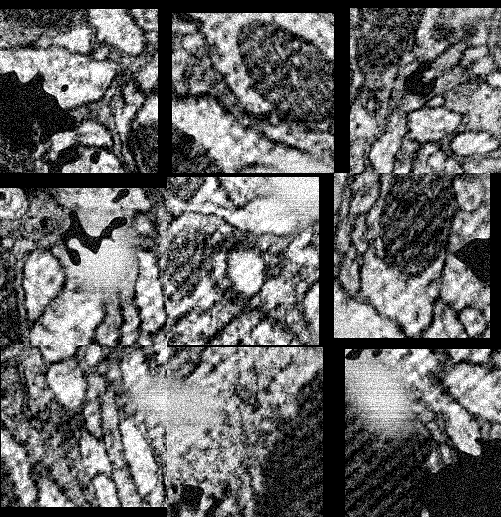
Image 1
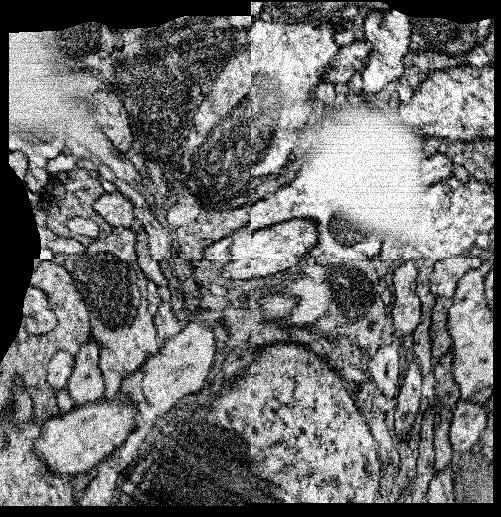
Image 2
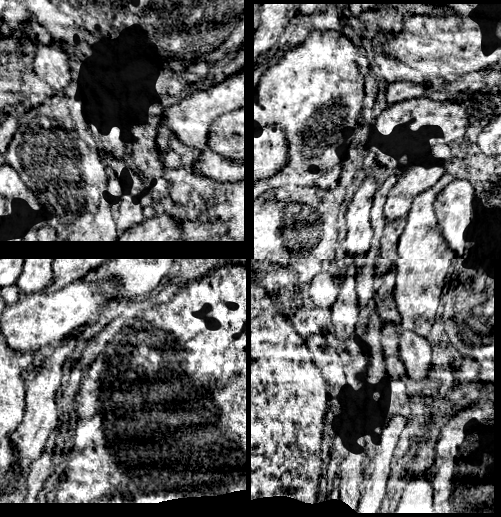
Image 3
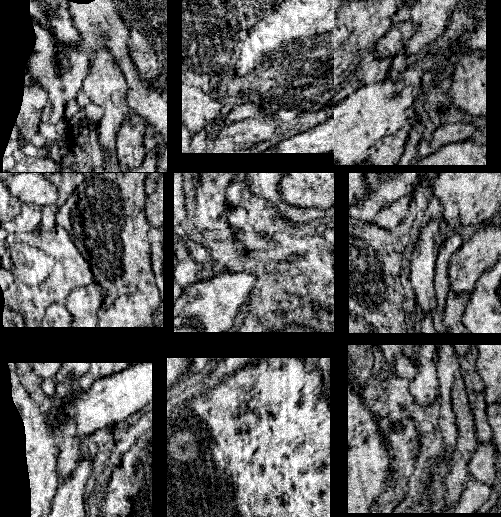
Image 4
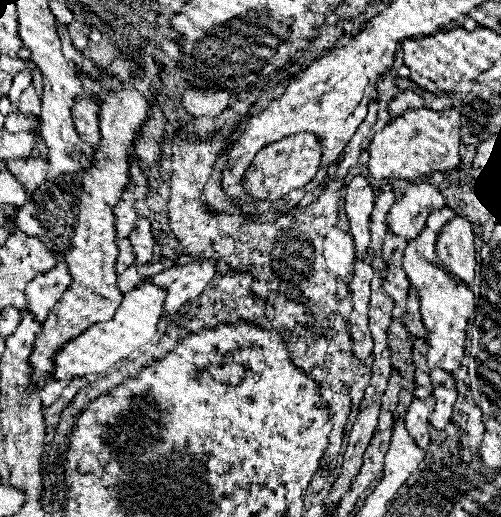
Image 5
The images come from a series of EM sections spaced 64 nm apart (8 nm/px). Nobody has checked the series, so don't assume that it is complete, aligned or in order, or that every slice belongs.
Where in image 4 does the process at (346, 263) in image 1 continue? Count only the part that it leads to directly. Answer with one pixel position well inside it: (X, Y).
(187, 270)

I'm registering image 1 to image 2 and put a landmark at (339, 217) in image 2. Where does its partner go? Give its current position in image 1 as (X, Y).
(207, 166)

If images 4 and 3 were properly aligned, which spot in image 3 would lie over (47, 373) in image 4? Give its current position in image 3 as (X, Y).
(8, 282)

